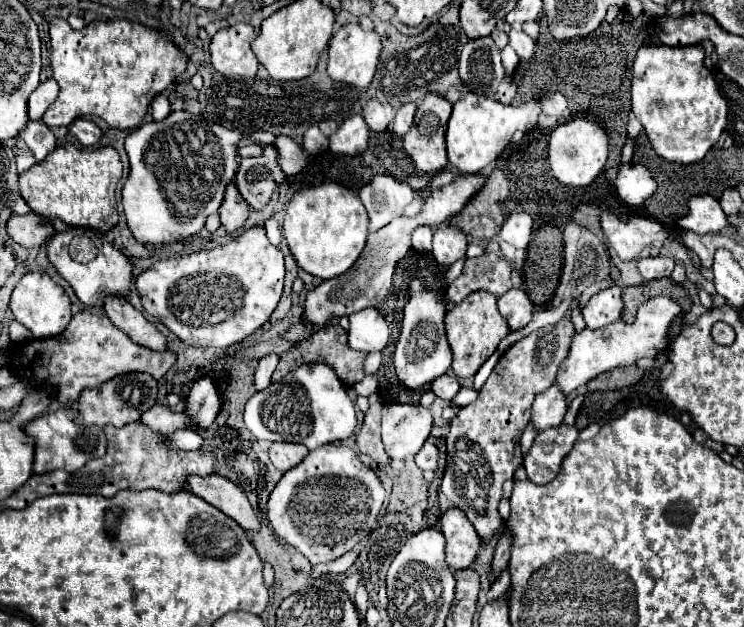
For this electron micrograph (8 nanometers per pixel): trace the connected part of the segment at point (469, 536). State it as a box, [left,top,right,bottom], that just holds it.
[439,507,481,571]

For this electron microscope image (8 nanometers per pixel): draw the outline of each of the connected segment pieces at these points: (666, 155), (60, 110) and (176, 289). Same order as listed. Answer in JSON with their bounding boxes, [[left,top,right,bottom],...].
[[631,45,727,165],[43,19,187,129],[135,227,285,347]]

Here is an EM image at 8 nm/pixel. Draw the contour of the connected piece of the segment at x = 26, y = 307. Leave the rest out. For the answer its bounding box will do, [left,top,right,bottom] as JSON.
[9,271,71,339]

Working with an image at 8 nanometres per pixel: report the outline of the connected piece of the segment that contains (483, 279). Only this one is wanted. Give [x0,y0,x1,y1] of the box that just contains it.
[447,253,513,303]

